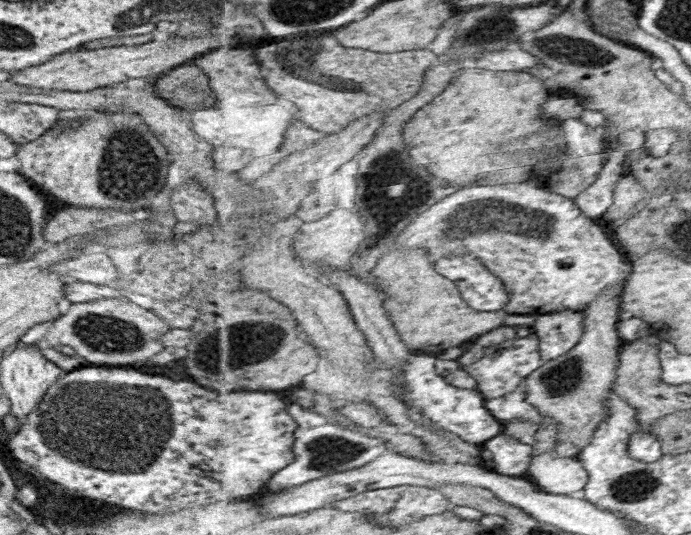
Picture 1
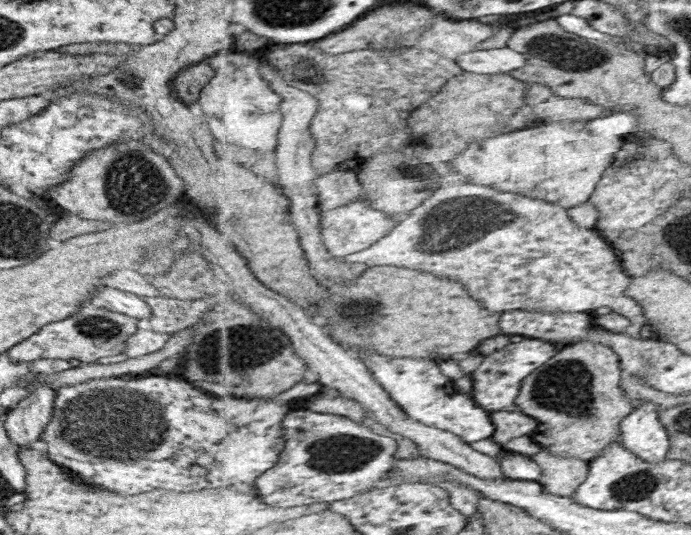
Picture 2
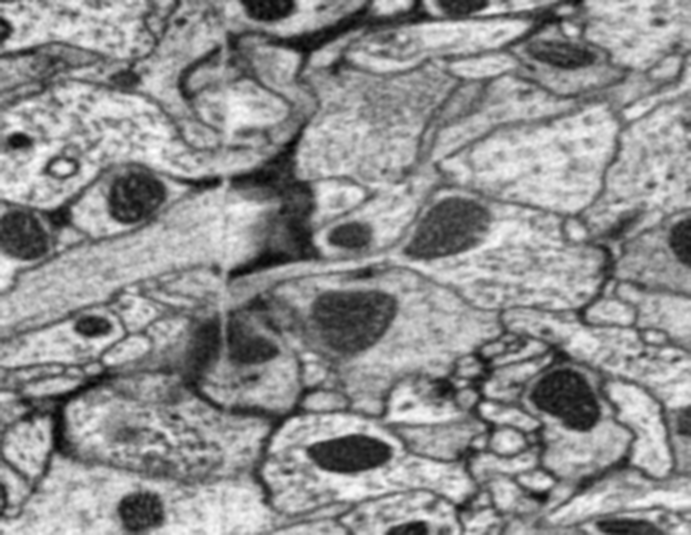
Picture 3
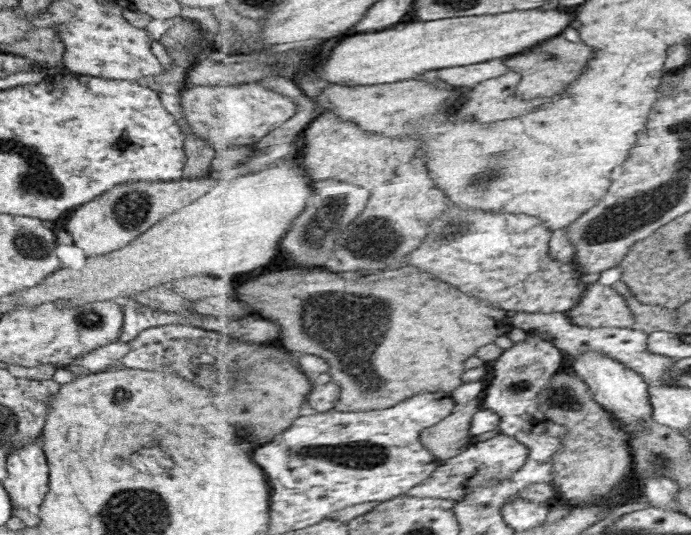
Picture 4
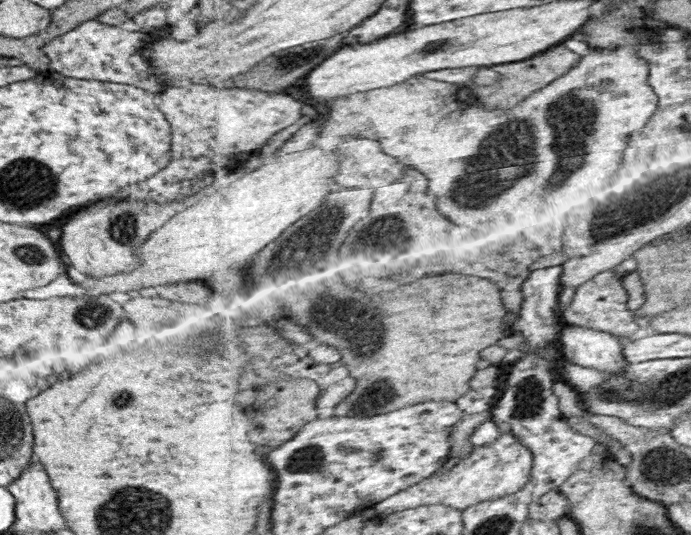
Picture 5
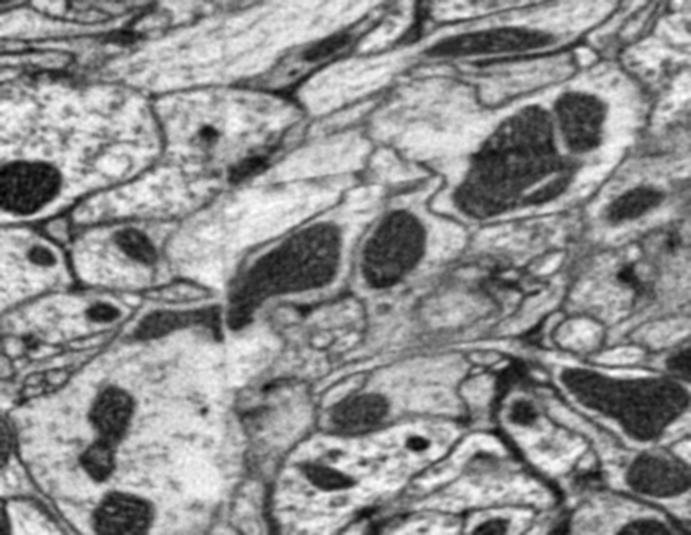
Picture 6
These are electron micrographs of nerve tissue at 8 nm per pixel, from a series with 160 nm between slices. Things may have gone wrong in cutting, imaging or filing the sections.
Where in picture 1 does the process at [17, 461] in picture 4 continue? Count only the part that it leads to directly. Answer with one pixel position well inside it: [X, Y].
[25, 374]

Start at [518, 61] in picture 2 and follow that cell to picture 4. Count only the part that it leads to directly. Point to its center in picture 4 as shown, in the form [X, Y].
[468, 78]

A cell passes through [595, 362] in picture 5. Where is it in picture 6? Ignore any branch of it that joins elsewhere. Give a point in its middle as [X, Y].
[583, 335]

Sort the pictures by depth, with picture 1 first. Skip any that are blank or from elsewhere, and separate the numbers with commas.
1, 2, 3, 4, 5, 6

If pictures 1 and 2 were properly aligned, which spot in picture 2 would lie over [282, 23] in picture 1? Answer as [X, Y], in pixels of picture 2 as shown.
[282, 23]

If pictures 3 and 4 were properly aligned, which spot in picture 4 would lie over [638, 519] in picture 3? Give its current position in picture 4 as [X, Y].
[638, 519]

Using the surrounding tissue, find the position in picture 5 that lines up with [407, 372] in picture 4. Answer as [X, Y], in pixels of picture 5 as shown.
[413, 370]

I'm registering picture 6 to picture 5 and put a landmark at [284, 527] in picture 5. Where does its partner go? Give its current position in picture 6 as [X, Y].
[278, 529]

